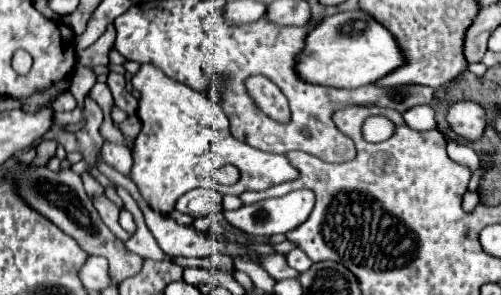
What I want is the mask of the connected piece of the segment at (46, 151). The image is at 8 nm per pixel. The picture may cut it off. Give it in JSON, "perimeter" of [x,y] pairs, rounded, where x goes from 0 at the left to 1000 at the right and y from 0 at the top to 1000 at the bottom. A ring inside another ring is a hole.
{"perimeter":[[[88,468],[88,475],[80,475],[80,488],[76,488],[76,536],[72,536],[68,549],[72,549],[72,556],[92,556],[96,536],[108,529],[108,515],[112,515],[112,481]]]}

